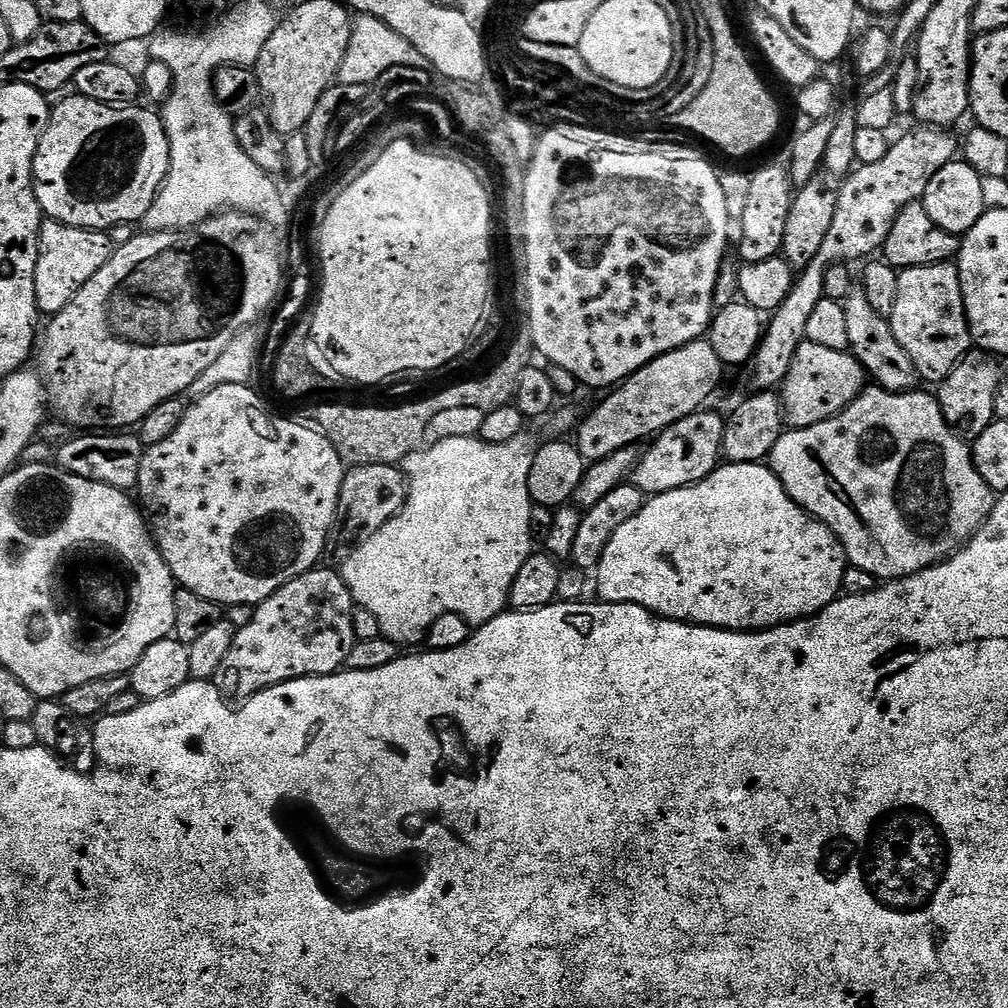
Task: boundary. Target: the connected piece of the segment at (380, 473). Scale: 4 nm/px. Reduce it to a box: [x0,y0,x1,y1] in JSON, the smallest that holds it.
[326,464,408,566]

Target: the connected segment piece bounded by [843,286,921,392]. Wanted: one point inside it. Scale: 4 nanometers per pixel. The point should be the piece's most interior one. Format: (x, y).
(872, 342)

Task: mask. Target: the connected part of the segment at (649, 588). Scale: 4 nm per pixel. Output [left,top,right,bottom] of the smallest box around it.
[594,463,849,632]

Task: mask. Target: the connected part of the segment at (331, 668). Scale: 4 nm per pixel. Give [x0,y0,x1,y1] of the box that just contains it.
[216,566,357,694]

